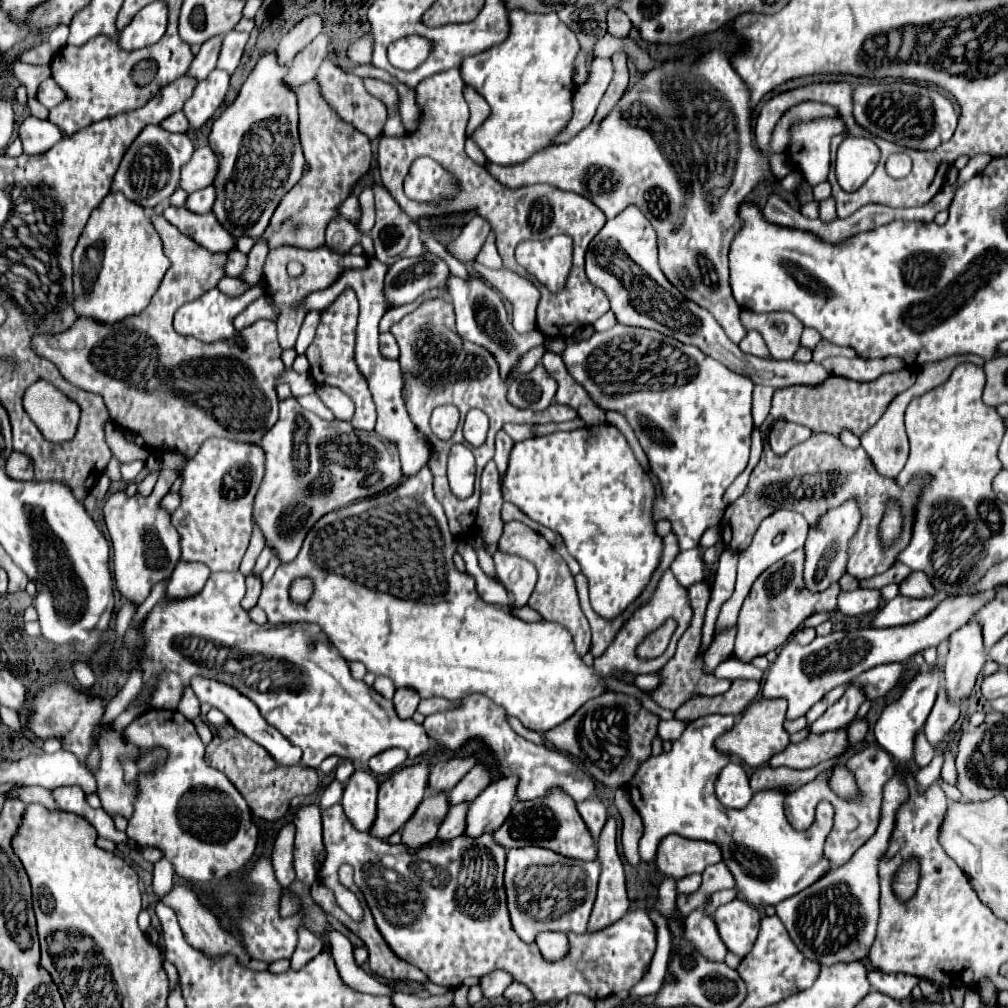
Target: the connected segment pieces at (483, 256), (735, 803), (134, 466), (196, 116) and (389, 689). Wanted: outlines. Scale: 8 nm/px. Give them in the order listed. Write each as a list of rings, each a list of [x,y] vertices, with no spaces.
[[[492,233],[488,235],[488,239],[486,239],[486,243],[484,243],[484,245],[486,245],[486,247],[480,251],[478,261],[480,261],[482,265],[486,265],[486,267],[500,269],[500,267],[502,267],[502,259],[500,259],[500,255],[498,255],[498,251],[496,251],[496,245],[494,245],[494,235],[492,235]]]
[[[730,761],[722,769],[716,781],[716,797],[724,807],[730,809],[744,809],[750,803],[754,793],[748,785],[748,775],[740,763]]]
[[[134,461],[134,463],[122,463],[120,467],[121,475],[124,481],[133,481],[138,473],[142,471],[144,463],[142,461]]]
[[[214,69],[204,81],[200,81],[190,99],[184,103],[184,115],[190,123],[190,127],[200,129],[208,119],[212,119],[214,111],[222,105],[226,89],[228,89],[230,75],[226,71]]]
[[[378,677],[372,687],[386,699],[392,699],[392,695],[394,695],[394,685],[390,685],[390,681],[386,681],[386,677]]]

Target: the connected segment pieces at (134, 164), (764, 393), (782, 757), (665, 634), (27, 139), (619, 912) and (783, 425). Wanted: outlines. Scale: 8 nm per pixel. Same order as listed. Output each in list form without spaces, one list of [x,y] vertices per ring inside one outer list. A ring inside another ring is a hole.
[[[146,125],[142,133],[134,139],[134,143],[126,149],[118,173],[112,179],[112,193],[120,191],[130,201],[144,209],[152,209],[164,203],[178,187],[180,169],[194,153],[194,145],[186,135],[170,133],[160,125]]]
[[[757,385],[754,387],[752,394],[752,417],[754,417],[754,425],[760,427],[762,421],[768,415],[770,409],[770,401],[772,401],[772,389],[770,387]]]
[[[846,729],[822,733],[822,735],[808,735],[804,741],[796,745],[788,745],[782,753],[770,759],[770,767],[790,767],[790,769],[808,769],[816,767],[822,761],[838,757],[846,753],[850,747]]]
[[[668,619],[660,629],[652,631],[644,641],[642,645],[638,647],[638,657],[642,659],[654,659],[658,655],[662,655],[668,647],[668,641],[672,637],[672,633],[676,631],[676,625],[674,625],[674,619]]]
[[[30,115],[18,127],[18,137],[22,141],[26,155],[40,155],[46,153],[50,147],[54,147],[62,139],[62,133],[54,123]]]
[[[608,817],[606,825],[598,837],[598,861],[602,863],[602,875],[600,875],[600,883],[598,883],[598,897],[596,897],[596,903],[592,909],[592,917],[588,921],[588,933],[596,933],[596,931],[610,927],[618,919],[622,919],[630,907],[630,901],[626,895],[624,865],[622,865],[622,859],[618,855],[618,845],[616,845],[616,819],[614,817]]]
[[[776,421],[772,425],[772,431],[768,435],[770,449],[777,454],[784,454],[792,449],[794,445],[806,441],[812,435],[810,429],[796,425],[796,423],[786,423],[786,421]]]

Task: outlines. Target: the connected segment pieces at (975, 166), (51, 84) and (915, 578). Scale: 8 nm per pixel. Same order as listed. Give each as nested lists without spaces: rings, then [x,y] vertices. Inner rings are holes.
[[[976,155],[970,158],[967,165],[960,170],[960,183],[981,173],[992,159],[993,158],[990,157],[990,155]]]
[[[48,77],[48,79],[42,81],[42,85],[38,89],[38,101],[46,109],[52,109],[54,105],[60,105],[64,99],[66,99],[66,93],[62,93],[62,89],[58,87],[58,83],[52,77]]]
[[[912,571],[912,573],[900,583],[900,595],[904,595],[904,597],[924,599],[924,597],[932,597],[934,593],[936,593],[936,589],[934,589],[934,585],[930,585],[930,579],[926,577],[926,573]]]

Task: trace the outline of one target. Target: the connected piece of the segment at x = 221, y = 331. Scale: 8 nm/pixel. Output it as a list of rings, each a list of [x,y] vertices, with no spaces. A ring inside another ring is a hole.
[[[260,285],[250,287],[248,291],[244,291],[242,295],[236,295],[236,297],[228,297],[228,295],[224,295],[218,289],[210,289],[200,299],[182,305],[176,311],[176,315],[174,315],[174,329],[180,335],[192,335],[192,337],[196,337],[202,343],[216,343],[216,341],[228,341],[228,339],[232,339],[232,341],[236,341],[242,347],[244,341],[242,341],[240,333],[234,329],[232,321],[234,321],[234,317],[238,313],[242,313],[242,309],[246,309],[250,303],[254,303],[260,295],[262,295],[262,287]]]

